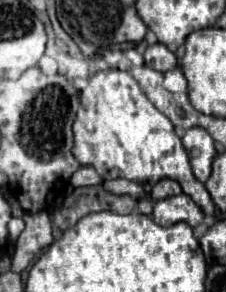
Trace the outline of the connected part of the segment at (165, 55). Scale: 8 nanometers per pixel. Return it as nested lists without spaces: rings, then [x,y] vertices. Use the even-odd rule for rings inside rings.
[[[152,44],[146,48],[144,52],[144,60],[146,66],[158,72],[168,72],[172,68],[176,68],[176,56],[174,52],[170,52],[164,44]]]

